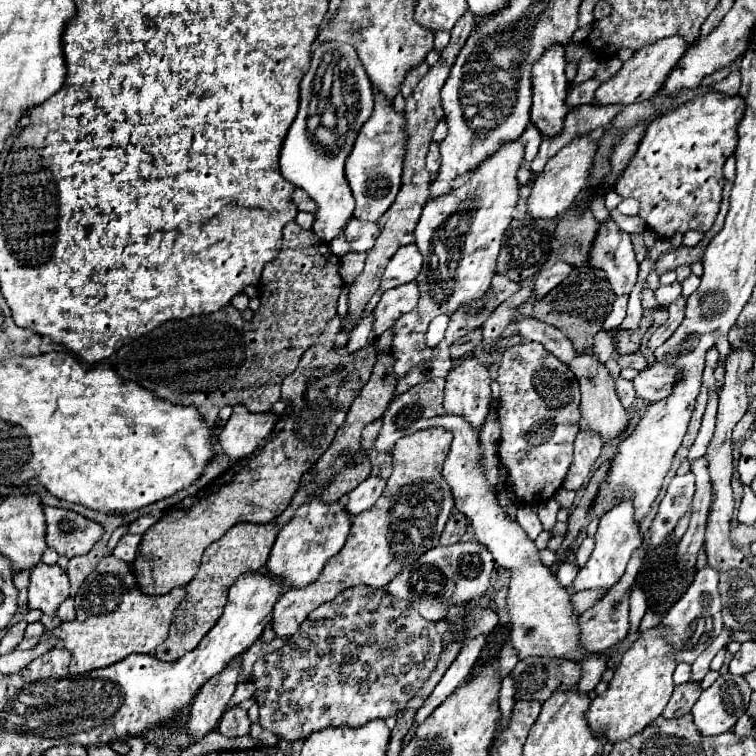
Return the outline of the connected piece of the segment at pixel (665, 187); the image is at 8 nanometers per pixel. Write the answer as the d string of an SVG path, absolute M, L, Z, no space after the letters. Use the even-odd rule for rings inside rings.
M707 92L659 116L647 126L637 154L617 180L615 192L641 202L639 216L659 238L687 230L711 230L725 184L723 164L735 152L737 124L743 114L745 100L739 96Z

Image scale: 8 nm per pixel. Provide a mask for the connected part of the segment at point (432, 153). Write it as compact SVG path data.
M431 144L431 148L429 148L429 154L427 154L427 170L431 172L431 174L437 174L439 172L439 162L441 160L441 156L439 156L439 144Z

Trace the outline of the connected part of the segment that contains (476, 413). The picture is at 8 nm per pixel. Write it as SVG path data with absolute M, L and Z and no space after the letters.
M465 358L447 376L443 406L449 414L463 416L481 432L491 402L491 376L477 358Z

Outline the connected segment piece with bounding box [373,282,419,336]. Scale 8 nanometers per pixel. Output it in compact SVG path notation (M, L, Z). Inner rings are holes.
M415 282L387 290L381 296L377 308L373 310L375 334L381 336L385 330L389 330L397 322L397 318L407 314L413 306L417 306L417 300L419 300L419 288Z

